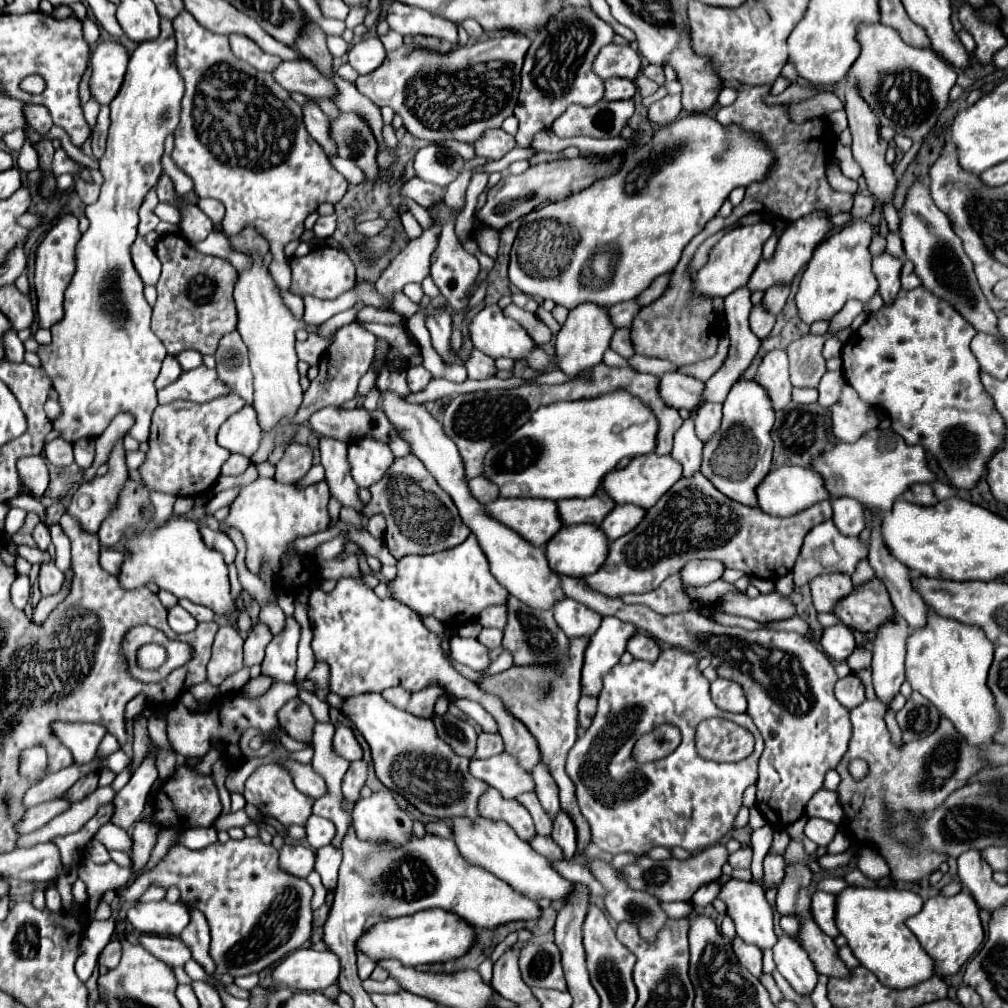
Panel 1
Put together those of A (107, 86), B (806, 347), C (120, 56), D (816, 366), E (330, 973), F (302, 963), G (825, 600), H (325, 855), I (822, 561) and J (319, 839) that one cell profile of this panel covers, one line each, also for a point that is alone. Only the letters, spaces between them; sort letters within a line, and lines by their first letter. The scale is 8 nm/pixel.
A C
B D
E F
G
H
I
J

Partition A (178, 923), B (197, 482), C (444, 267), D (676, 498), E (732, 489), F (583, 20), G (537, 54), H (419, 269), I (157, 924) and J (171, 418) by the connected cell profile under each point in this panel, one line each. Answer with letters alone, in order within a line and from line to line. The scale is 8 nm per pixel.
A I
B J
C
D
E
F G
H

